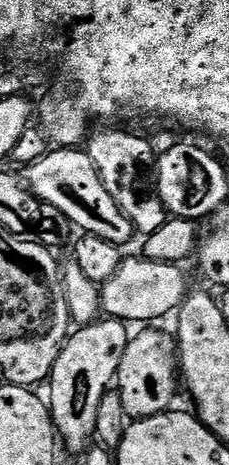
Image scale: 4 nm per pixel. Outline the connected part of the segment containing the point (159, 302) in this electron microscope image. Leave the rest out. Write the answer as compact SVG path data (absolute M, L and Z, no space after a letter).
M127 256L123 260L122 265L116 271L116 275L112 279L105 282L100 287L102 294L102 313L107 318L114 318L117 321L132 323L132 321L150 321L146 323L158 323L161 317L173 314L182 308L182 302L188 296L188 288L186 289L186 277L182 274L183 266L181 264L169 265L163 261L147 261L141 256Z

